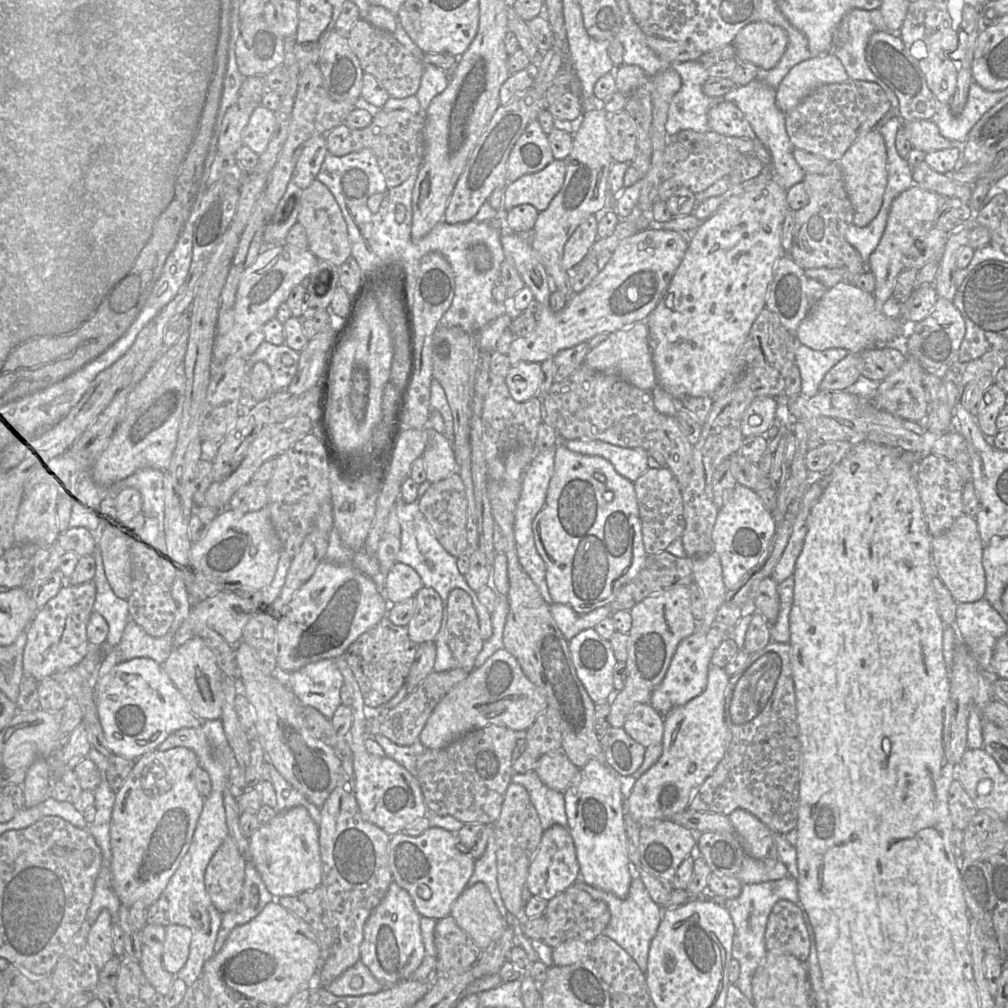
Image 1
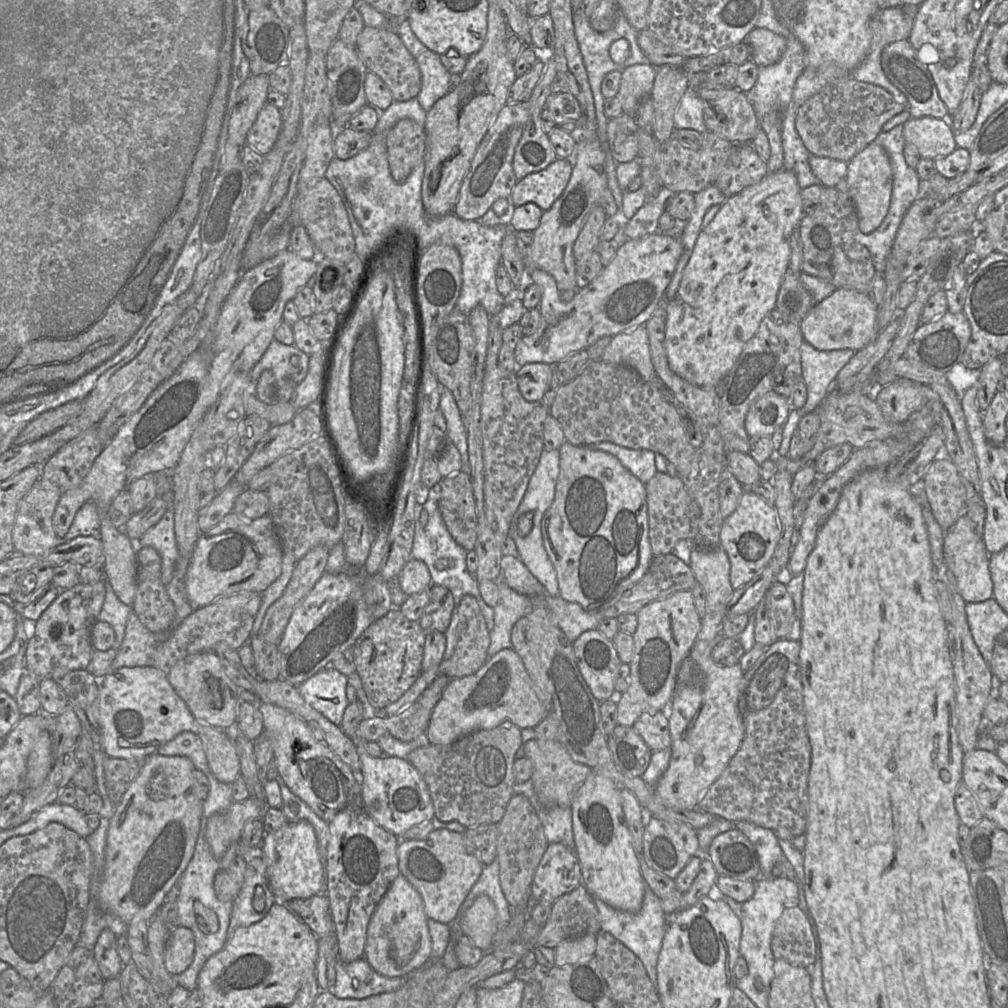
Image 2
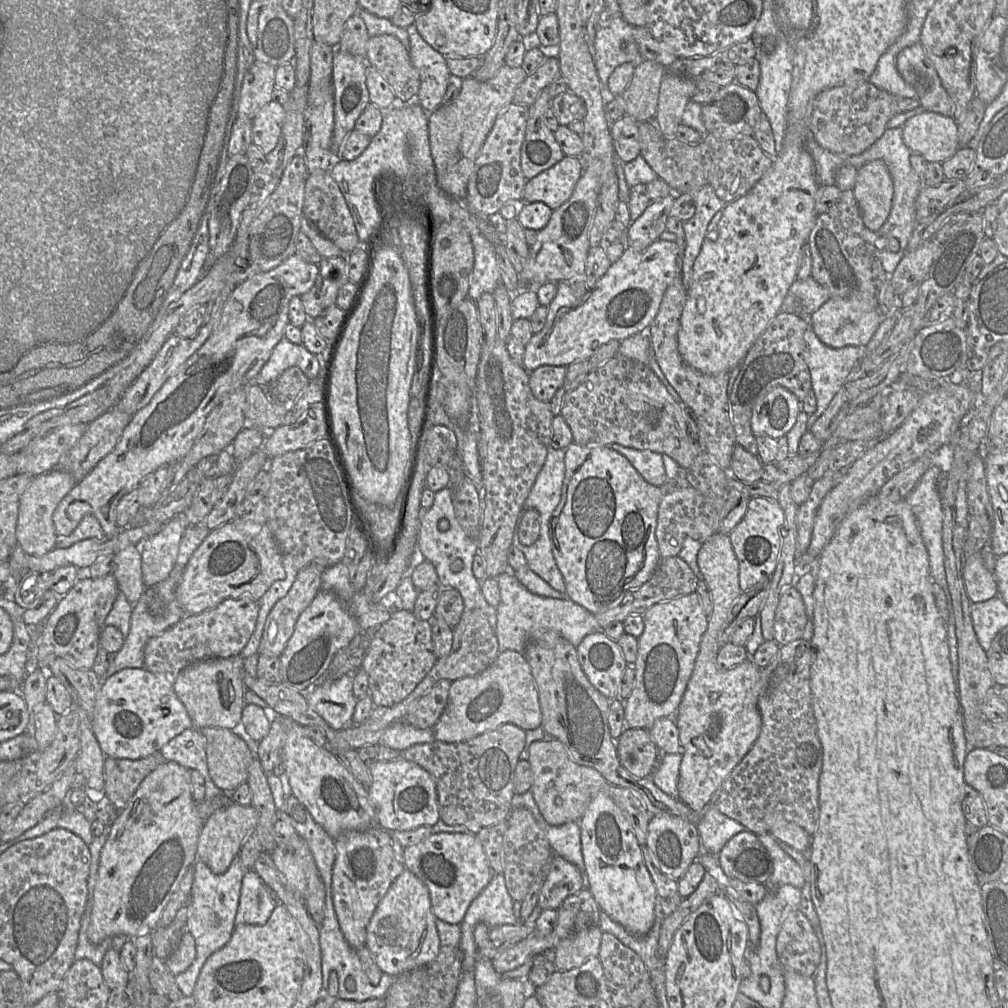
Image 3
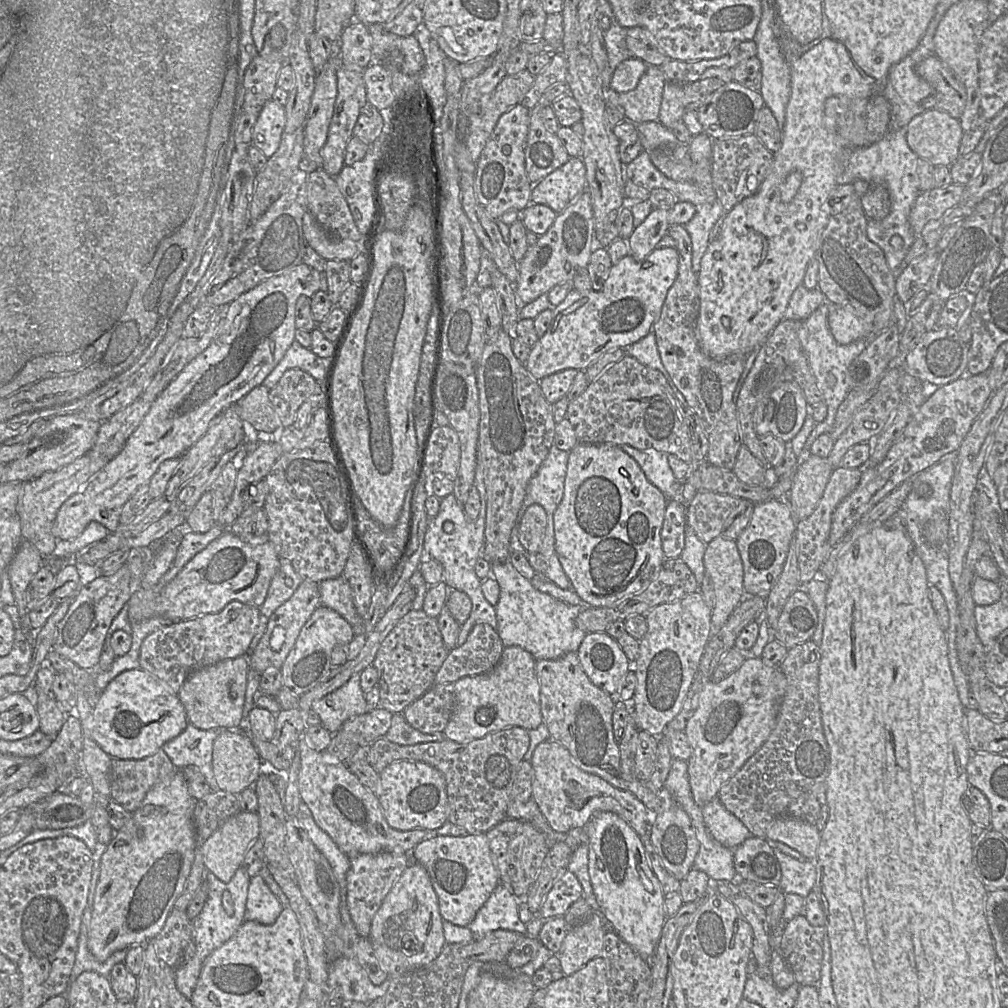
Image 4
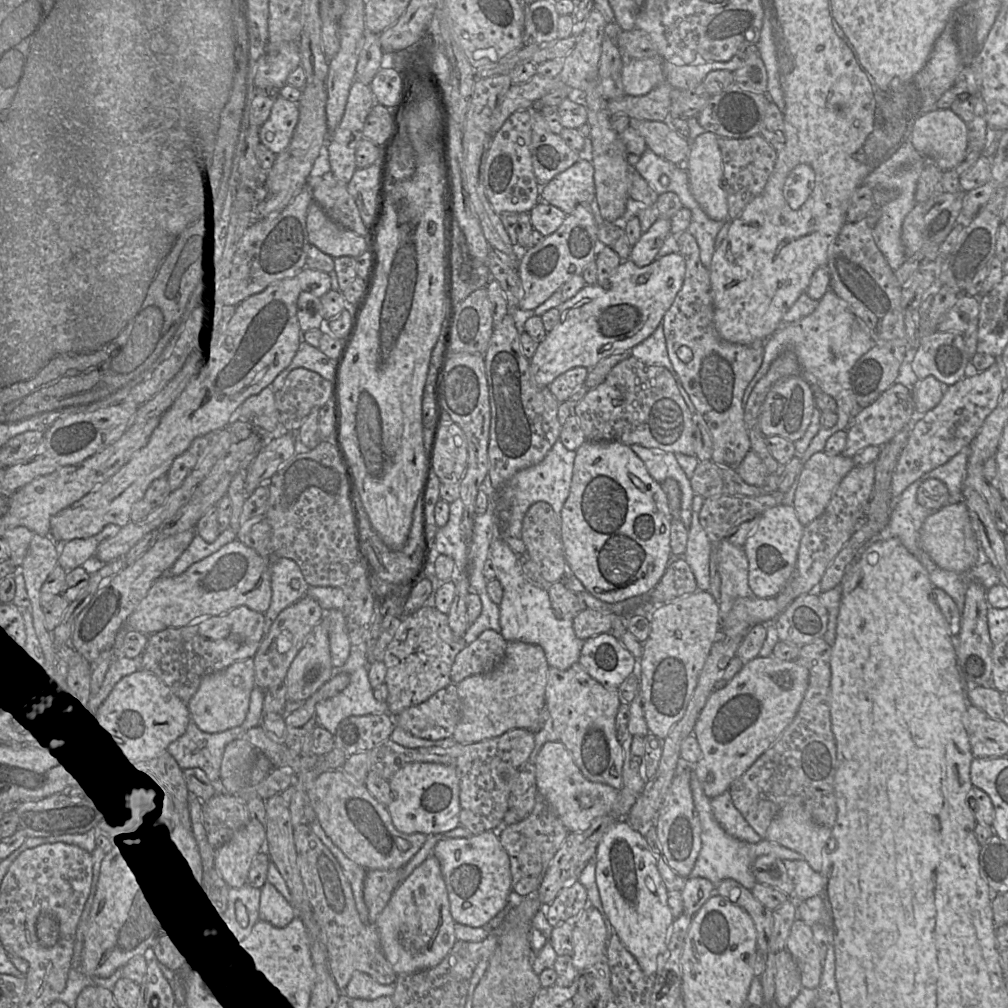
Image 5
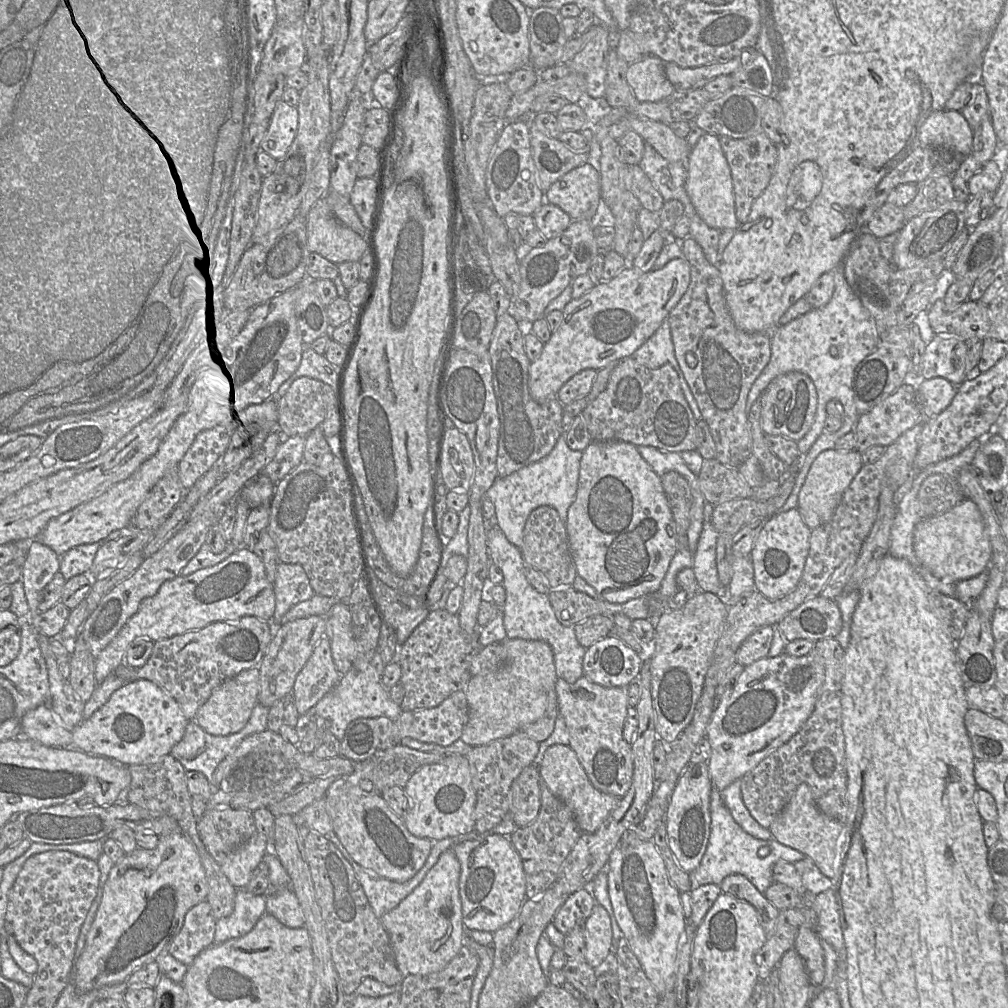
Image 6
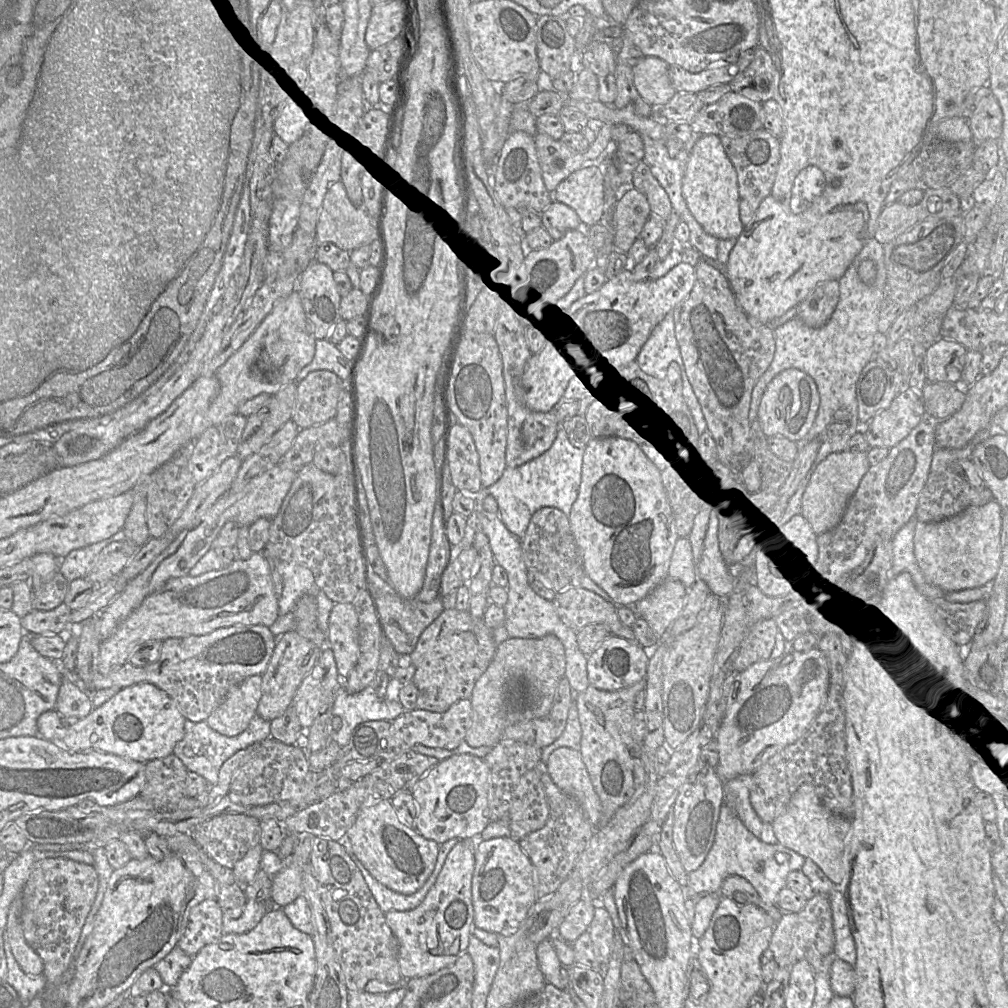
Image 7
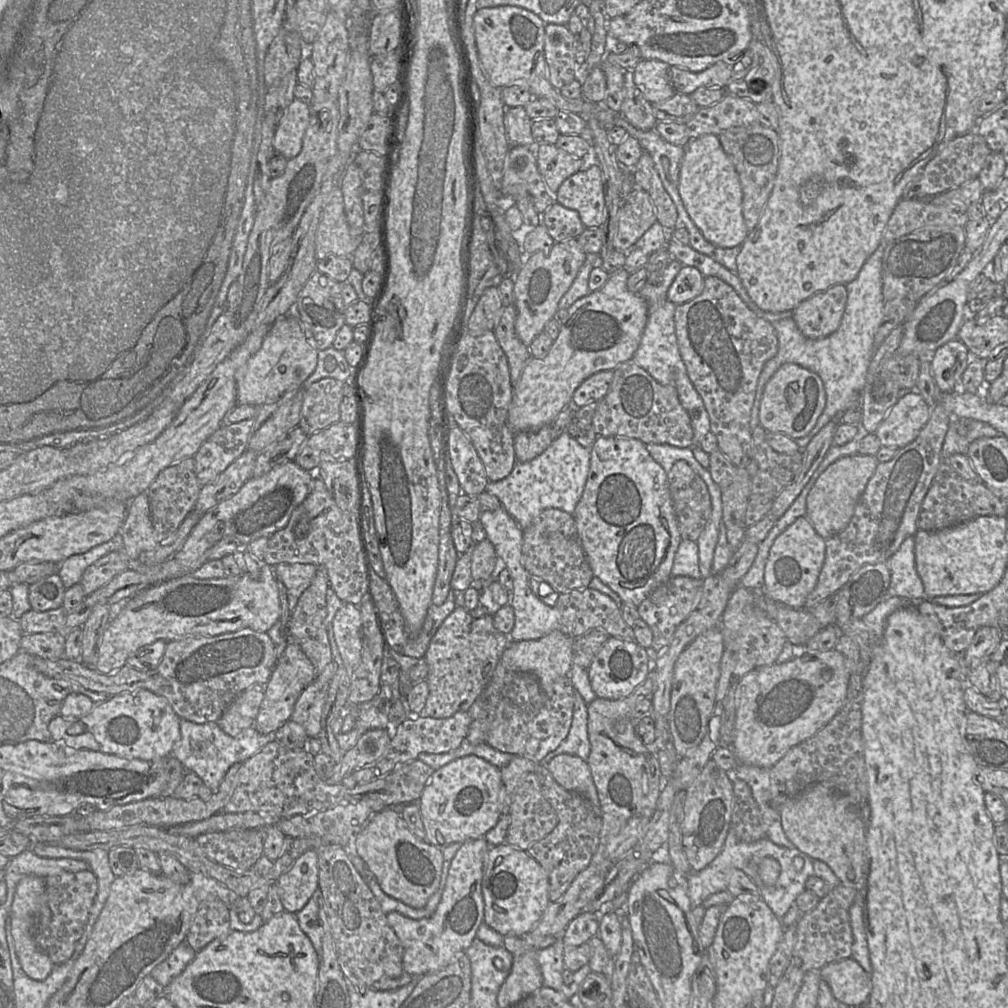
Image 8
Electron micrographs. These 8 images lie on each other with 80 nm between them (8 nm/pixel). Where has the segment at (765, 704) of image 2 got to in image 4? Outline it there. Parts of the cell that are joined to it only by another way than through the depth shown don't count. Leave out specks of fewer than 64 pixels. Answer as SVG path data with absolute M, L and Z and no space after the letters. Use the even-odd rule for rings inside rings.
M812 640L788 649L787 656L778 665L784 673L787 686L779 705L776 724L768 739L741 769L720 788L717 797L753 834L767 839L767 832L777 817L792 817L823 830L829 808L826 798L826 780L830 770L830 752L824 735L819 702L820 647Z

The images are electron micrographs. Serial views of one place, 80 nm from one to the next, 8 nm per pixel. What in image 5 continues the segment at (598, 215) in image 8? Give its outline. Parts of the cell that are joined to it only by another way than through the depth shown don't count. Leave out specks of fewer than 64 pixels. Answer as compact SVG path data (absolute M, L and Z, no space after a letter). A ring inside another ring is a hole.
M580 158L575 164L556 175L540 189L540 201L551 204L566 215L577 205L592 205L595 199L594 168L588 158Z

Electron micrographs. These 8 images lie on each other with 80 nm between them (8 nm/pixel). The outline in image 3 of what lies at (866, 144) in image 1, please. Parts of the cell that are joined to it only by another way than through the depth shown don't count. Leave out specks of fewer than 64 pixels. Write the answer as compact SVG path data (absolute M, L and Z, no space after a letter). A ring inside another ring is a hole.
M871 161L857 169L853 194L865 227L877 231L886 222L893 203L894 185L884 162Z

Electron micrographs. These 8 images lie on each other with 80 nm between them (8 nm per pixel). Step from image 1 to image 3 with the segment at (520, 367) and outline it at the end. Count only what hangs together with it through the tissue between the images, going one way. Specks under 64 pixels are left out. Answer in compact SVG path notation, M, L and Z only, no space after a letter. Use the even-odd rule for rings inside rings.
M540 366L530 372L529 386L538 400L549 403L557 390L562 387L566 376L566 367Z

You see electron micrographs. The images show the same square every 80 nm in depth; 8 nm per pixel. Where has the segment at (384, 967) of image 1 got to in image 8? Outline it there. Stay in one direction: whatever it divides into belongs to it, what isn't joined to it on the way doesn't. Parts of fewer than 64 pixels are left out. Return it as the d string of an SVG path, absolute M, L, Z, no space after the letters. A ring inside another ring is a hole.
M484 837L462 843L451 861L441 900L430 917L411 919L399 912L386 914L389 926L404 949L402 964L405 973L416 977L440 971L464 955L471 946L478 928L484 922L481 884L490 847Z

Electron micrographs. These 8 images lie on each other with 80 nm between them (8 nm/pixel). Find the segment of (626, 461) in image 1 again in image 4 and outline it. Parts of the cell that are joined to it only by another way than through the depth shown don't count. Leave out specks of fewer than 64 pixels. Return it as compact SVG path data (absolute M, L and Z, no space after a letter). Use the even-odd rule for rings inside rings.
M617 445L631 456L641 467L646 478L656 486L669 500L683 500L682 482L677 480L669 466L669 453L660 452L653 448L636 449L630 445Z

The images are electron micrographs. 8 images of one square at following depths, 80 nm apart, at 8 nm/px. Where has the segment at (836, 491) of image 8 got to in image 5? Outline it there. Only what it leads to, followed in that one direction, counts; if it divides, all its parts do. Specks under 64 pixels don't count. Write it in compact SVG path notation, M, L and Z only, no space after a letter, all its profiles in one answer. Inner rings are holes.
M823 451L813 454L803 463L798 475L798 483L792 505L803 526L811 523L825 511L841 480L854 467L852 458L843 456L842 454L828 455Z

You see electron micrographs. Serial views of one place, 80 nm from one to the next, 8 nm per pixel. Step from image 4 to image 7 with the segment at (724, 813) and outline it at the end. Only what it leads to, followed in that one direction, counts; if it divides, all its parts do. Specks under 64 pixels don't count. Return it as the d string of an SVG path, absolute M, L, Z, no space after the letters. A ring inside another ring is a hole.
M739 775L724 783L724 801L733 811L745 827L758 839L769 844L779 843L773 831L772 823L763 822L750 803L750 788L752 775Z

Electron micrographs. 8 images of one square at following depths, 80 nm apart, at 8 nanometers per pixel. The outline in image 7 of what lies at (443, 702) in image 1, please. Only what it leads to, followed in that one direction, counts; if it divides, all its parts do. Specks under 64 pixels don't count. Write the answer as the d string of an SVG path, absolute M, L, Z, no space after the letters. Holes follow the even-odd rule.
M546 635L541 638L508 638L497 646L496 653L492 659L490 665L486 671L480 676L476 681L475 686L470 697L471 708L472 708L472 719L471 724L466 732L464 741L471 747L478 748L481 746L494 746L499 741L503 739L503 733L505 729L514 723L519 722L519 720L530 720L533 718L540 718L545 716L549 710L553 707L553 698L557 696L557 687L560 686L560 680L565 676L566 670L566 658L565 658L565 649L562 642L554 635ZM520 700L524 703L523 708L514 707L514 703Z

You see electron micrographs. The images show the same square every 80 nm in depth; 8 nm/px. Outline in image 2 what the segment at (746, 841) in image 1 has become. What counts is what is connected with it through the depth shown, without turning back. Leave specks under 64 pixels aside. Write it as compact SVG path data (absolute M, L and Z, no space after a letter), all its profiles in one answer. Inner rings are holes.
M743 820L735 822L735 828L754 845L760 863L761 879L775 878L772 876L773 867L786 859L775 832Z

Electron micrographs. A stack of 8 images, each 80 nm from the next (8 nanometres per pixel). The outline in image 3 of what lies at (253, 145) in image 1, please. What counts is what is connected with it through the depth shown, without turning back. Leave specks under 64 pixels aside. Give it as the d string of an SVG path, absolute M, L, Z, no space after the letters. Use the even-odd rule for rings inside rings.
M271 101L253 119L252 143L267 155L277 145L286 118L285 108Z

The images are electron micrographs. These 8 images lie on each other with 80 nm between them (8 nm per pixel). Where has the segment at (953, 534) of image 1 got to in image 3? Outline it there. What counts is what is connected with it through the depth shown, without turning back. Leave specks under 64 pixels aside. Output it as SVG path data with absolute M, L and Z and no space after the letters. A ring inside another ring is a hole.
M964 552L962 575L972 603L985 602L998 596L994 573L985 567L981 553L965 555Z

